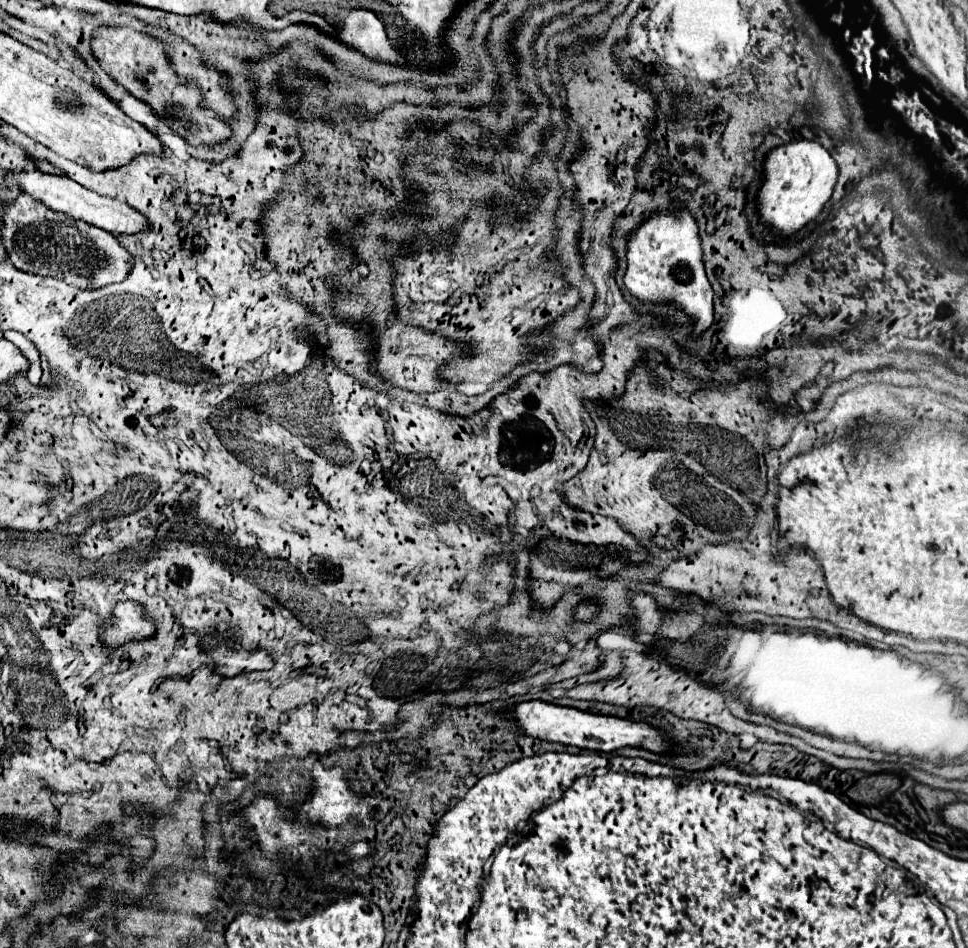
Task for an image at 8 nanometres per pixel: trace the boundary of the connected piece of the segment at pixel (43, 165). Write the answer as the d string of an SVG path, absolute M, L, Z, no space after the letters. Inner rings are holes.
M33 158L33 164L35 164L35 170L43 172L43 174L55 174L55 176L67 176L61 168L57 168L55 164L51 164L49 160L45 158Z

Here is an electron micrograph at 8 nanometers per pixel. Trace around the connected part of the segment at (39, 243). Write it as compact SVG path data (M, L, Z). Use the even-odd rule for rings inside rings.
M25 192L3 204L1 240L15 268L27 274L63 280L79 290L123 282L135 264L133 256L119 244L115 234L55 212Z

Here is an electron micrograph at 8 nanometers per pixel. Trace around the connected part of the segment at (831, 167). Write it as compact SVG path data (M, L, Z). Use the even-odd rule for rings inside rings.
M799 140L777 146L765 160L765 182L757 194L761 220L785 236L805 228L823 212L837 176L839 168L821 144Z

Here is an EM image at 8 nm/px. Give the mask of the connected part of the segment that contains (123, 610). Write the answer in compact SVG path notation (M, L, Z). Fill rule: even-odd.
M133 600L115 604L111 618L101 624L99 642L103 648L119 648L131 640L147 640L155 634L157 626L151 616L147 616L145 606Z

